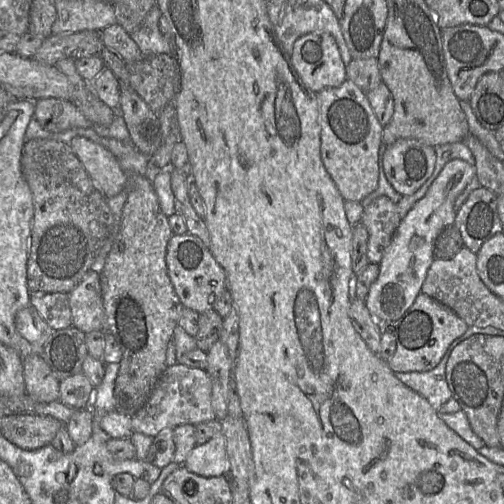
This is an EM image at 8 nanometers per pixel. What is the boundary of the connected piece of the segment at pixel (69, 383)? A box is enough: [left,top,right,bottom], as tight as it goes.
[60,373,95,409]

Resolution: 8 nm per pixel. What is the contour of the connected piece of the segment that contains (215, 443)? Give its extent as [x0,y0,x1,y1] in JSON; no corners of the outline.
[183,432,229,477]

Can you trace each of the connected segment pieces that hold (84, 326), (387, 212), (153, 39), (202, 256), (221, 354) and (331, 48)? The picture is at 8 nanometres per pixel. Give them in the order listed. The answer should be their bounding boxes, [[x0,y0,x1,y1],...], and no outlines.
[[69,270,104,333],[361,196,401,264],[129,4,171,56],[165,234,227,313],[207,339,233,421],[290,32,347,94]]

